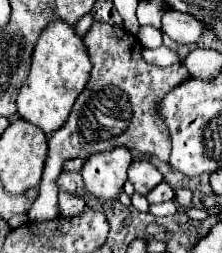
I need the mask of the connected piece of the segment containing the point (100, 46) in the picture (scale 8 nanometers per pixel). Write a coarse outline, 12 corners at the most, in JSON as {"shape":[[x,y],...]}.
{"shape":[[93,23],[89,89],[47,137],[29,221],[59,215],[67,159],[127,147],[169,161],[159,101],[189,77]]}

